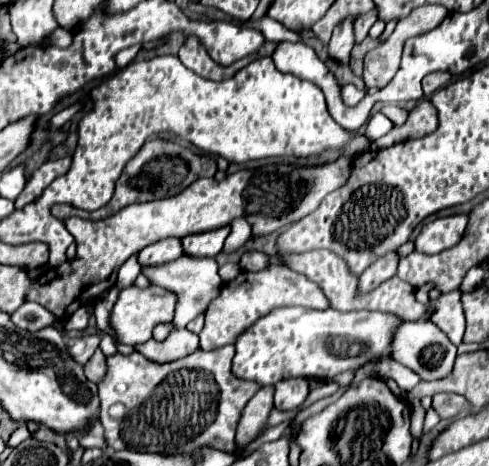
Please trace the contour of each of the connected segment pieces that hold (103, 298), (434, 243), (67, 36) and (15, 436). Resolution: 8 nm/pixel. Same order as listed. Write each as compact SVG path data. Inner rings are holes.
M114 286L105 291L94 304L96 324L100 330L114 337L114 330L110 327L109 318L114 304L116 303L120 290Z
M450 215L426 223L420 235L416 237L416 251L432 255L456 245L456 241L462 239L466 225L468 215Z
M58 27L58 29L52 31L46 39L48 39L54 47L62 47L62 49L66 49L66 47L70 47L70 43L72 43L72 33L66 31L66 29L62 29L62 27Z
M20 423L20 425L16 427L16 431L10 435L8 445L10 445L10 447L16 447L16 445L20 445L24 439L28 439L28 437L30 437L30 431L28 431L26 423Z

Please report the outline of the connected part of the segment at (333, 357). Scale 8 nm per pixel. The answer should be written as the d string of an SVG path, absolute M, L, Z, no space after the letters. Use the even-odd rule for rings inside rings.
M276 307L236 337L232 373L260 385L276 385L292 377L330 381L342 371L358 369L372 357L386 355L396 323L400 323L396 315L380 315L378 311L344 313L336 309L312 311L306 307Z

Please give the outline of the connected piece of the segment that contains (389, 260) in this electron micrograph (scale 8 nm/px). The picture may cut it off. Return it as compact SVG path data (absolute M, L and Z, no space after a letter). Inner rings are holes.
M390 251L390 253L386 253L384 257L376 259L376 261L360 275L360 291L372 291L372 289L376 289L382 281L386 281L386 279L390 279L392 275L396 275L398 261L400 261L398 251Z

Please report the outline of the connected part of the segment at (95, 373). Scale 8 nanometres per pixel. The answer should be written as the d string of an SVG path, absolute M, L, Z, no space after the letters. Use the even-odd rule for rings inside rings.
M96 349L96 353L92 355L92 359L84 365L84 371L86 371L86 379L92 381L92 383L98 383L104 375L104 363L106 363L106 357L100 349Z

